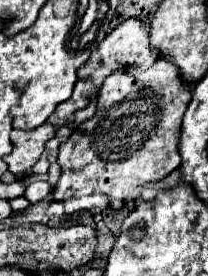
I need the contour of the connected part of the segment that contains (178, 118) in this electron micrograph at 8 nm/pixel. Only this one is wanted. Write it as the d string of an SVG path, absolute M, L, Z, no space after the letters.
M158 58L150 70L134 74L130 66L118 68L112 72L98 94L98 112L60 146L58 166L62 168L60 180L54 186L54 200L68 200L66 214L74 214L78 210L88 210L92 214L102 212L106 204L96 204L98 198L120 198L122 194L132 192L136 186L142 186L152 180L160 180L180 166L180 132L182 132L182 116L192 98L192 84L182 82L182 74L178 66L170 58Z

